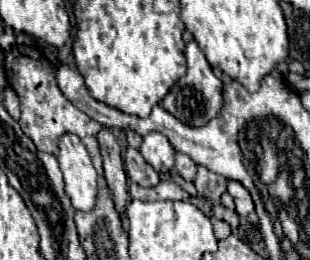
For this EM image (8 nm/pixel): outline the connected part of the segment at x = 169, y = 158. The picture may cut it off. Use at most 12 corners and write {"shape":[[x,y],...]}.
{"shape":[[148,133],[142,157],[158,173],[174,167],[174,147],[162,133]]}

